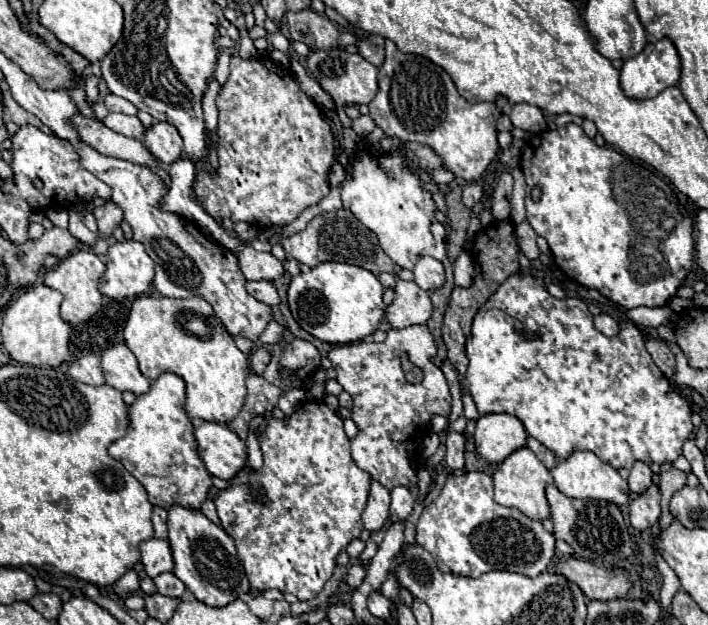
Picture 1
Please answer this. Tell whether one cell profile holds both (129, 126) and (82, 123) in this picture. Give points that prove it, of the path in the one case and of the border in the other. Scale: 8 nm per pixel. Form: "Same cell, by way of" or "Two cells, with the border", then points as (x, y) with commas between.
Two cells, with the border (103, 121), (106, 127), (116, 131), (116, 133), (121, 133), (126, 135), (126, 137), (142, 139)

